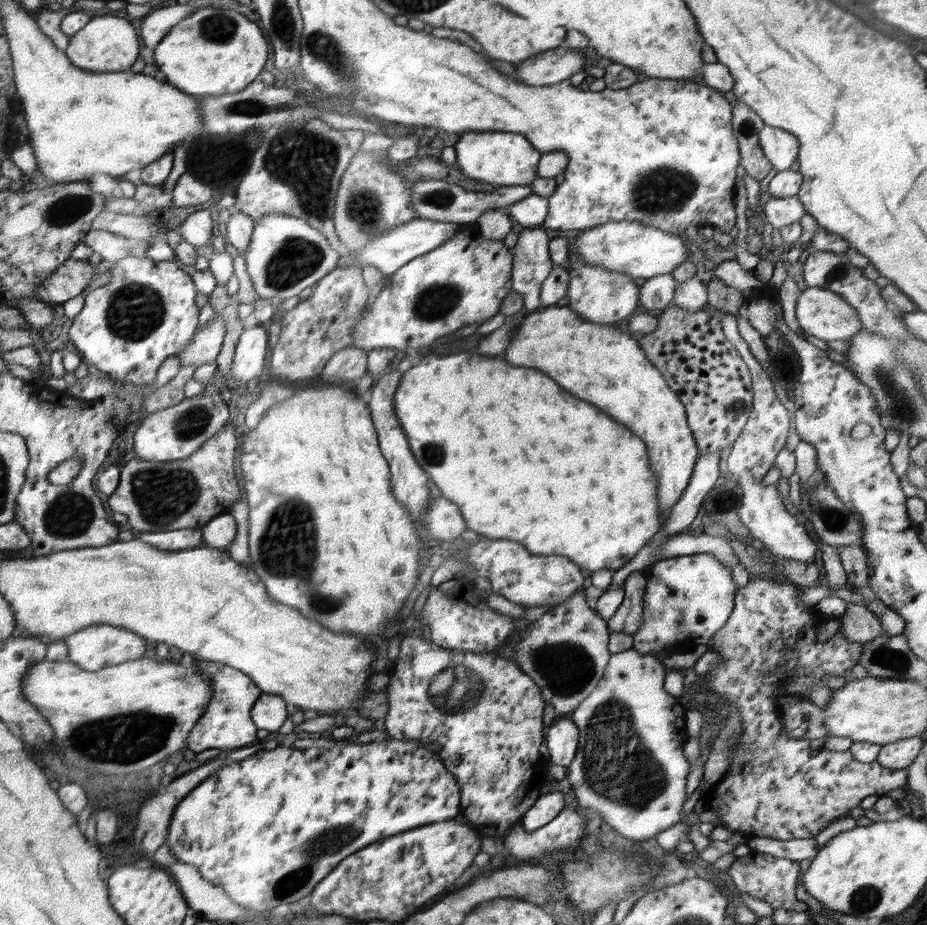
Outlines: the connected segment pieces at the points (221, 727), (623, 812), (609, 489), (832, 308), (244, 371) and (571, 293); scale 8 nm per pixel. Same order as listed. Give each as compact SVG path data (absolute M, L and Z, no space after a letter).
M197 659L197 668L199 672L211 678L212 696L204 714L188 733L185 747L199 753L208 748L224 750L224 748L240 748L244 744L250 744L256 738L256 732L258 734L261 732L252 722L251 710L263 691L248 675L227 664Z
M634 649L612 654L595 689L588 695L588 698L585 698L572 711L572 722L576 724L579 730L578 750L574 760L567 767L568 774L564 779L563 788L574 791L579 807L596 810L598 814L602 814L606 824L610 824L616 832L626 836L626 838L632 838L632 840L648 840L654 838L656 834L675 826L676 823L684 818L680 811L688 799L686 796L686 784L688 784L686 783L686 778L688 778L688 772L690 772L690 763L684 757L684 745L688 739L685 717L679 708L680 699L670 695L663 687L666 674L663 664L652 654L640 654Z
M450 354L450 356L424 356L418 365L411 367L401 378L394 397L396 418L407 436L410 450L424 472L439 487L442 497L459 506L467 528L491 539L508 539L519 542L535 555L567 557L581 568L596 572L603 568L618 570L630 562L638 551L650 542L664 523L665 515L659 509L657 478L649 464L644 441L630 428L618 424L602 414L592 404L574 398L558 388L558 384L534 368L514 368L502 358L482 358L478 354Z
M817 287L800 293L796 319L803 330L823 341L848 341L863 329L854 307L838 294Z
M258 324L244 328L236 343L231 375L240 382L259 378L266 364L268 352L267 326Z
M568 251L570 262L570 280L566 296L569 298L568 307L578 317L594 324L618 326L621 320L632 317L639 303L640 288L634 278L622 272L608 271L601 266L588 266L575 254Z

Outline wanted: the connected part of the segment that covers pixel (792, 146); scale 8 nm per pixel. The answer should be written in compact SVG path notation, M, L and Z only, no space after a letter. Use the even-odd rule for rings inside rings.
M765 124L759 130L759 143L765 157L779 171L789 169L799 155L798 139L783 128Z

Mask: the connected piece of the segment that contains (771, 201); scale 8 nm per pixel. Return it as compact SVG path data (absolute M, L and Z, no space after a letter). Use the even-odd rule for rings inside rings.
M797 195L788 198L770 197L763 207L766 220L774 228L782 228L783 226L799 221L805 212L805 208Z

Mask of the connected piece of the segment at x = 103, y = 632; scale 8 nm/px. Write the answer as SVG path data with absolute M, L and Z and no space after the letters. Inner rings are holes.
M93 624L83 628L75 634L64 637L68 647L68 660L77 664L88 672L96 672L102 668L116 666L143 658L146 652L145 638L140 638L139 633L134 634L131 630L111 624Z

